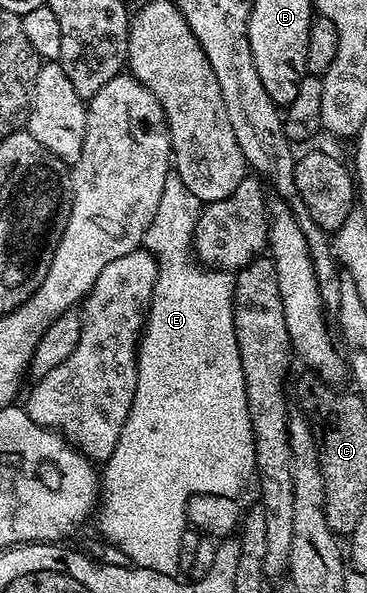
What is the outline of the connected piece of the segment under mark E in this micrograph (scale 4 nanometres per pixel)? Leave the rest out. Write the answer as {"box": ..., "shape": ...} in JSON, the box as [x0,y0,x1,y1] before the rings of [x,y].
{"box":[96,259,255,576],"shape":[[[171,259],[167,268],[161,269],[154,281],[154,292],[150,296],[150,311],[146,314],[146,323],[138,341],[138,381],[136,394],[132,402],[132,410],[128,410],[128,422],[124,422],[124,430],[120,430],[120,438],[112,450],[112,454],[104,461],[100,472],[100,503],[96,508],[98,528],[101,539],[112,546],[119,547],[136,568],[156,570],[165,576],[178,576],[178,555],[180,554],[180,538],[188,526],[186,519],[186,503],[192,496],[200,494],[218,494],[220,496],[239,495],[238,491],[246,484],[246,479],[255,475],[254,467],[254,431],[248,414],[248,394],[244,382],[244,366],[240,362],[240,346],[236,342],[234,329],[234,276],[217,268],[204,266],[200,272],[192,272],[183,268],[183,263]]]}

